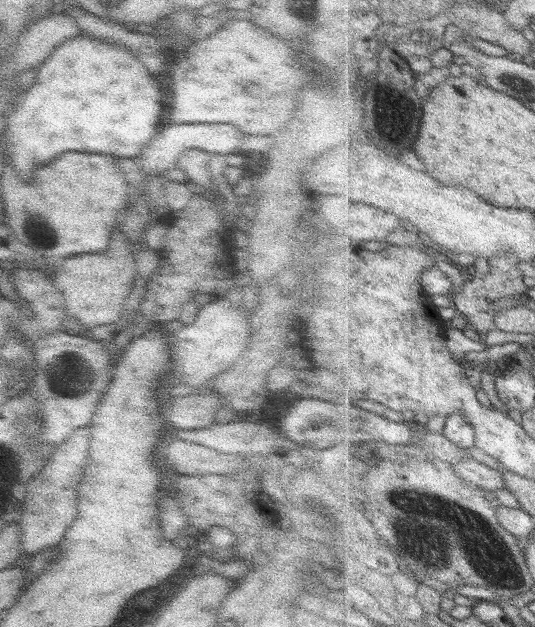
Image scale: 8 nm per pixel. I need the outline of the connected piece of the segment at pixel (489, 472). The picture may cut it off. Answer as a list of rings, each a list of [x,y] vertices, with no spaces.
[[[472,457],[461,460],[460,463],[453,463],[455,471],[471,483],[491,491],[499,491],[508,487],[504,475],[485,463],[475,461]]]

